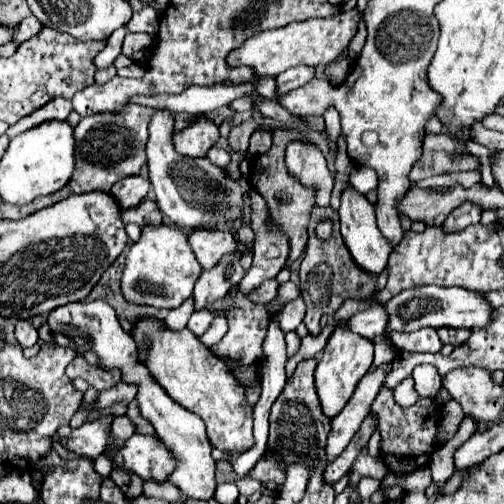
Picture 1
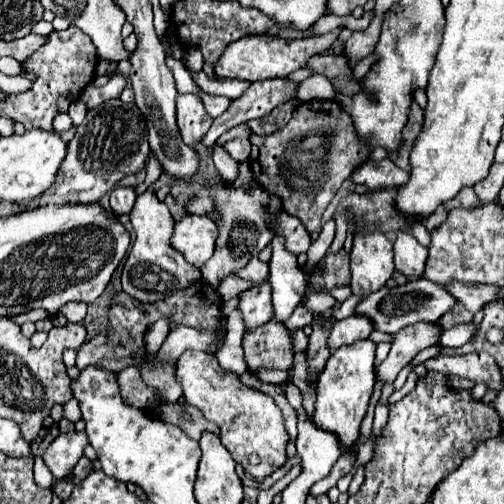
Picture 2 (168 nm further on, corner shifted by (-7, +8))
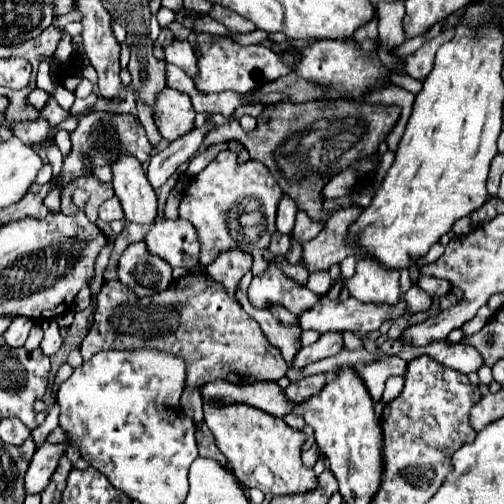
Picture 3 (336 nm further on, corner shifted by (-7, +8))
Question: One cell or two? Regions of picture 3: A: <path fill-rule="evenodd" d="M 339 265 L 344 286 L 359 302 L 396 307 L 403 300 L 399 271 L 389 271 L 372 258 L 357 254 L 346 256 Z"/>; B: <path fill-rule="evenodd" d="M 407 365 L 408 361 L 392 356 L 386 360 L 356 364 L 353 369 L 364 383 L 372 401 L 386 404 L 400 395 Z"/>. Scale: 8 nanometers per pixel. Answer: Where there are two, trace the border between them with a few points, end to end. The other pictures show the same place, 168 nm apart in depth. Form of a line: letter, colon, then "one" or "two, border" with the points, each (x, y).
A: two, border (358, 256), (353, 275), (344, 282)
B: two, border (402, 375), (392, 375), (384, 383), (381, 401)

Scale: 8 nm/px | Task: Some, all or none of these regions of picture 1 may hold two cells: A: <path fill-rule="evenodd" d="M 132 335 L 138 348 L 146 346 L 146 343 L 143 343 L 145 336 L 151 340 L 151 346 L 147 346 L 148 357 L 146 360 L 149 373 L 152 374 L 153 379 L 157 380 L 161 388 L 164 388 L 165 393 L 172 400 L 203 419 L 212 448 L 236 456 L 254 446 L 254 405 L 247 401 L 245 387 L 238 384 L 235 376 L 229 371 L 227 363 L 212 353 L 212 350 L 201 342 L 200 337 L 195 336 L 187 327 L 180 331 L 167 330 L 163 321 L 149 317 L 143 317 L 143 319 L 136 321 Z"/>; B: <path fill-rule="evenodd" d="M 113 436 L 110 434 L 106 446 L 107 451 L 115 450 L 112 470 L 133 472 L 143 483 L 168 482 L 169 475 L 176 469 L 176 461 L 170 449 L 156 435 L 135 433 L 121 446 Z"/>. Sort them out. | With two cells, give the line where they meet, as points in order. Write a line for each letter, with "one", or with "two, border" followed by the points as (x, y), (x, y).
A: one
B: one

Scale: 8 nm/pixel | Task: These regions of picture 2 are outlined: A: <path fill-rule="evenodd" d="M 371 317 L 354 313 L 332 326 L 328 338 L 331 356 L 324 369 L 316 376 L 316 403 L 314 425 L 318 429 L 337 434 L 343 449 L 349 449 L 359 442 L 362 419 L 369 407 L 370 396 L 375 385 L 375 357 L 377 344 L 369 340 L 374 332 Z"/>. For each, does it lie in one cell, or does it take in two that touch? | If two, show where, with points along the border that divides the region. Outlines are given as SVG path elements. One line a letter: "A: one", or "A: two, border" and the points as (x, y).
A: two, border (367, 339), (357, 339), (352, 343), (340, 345), (331, 353)

